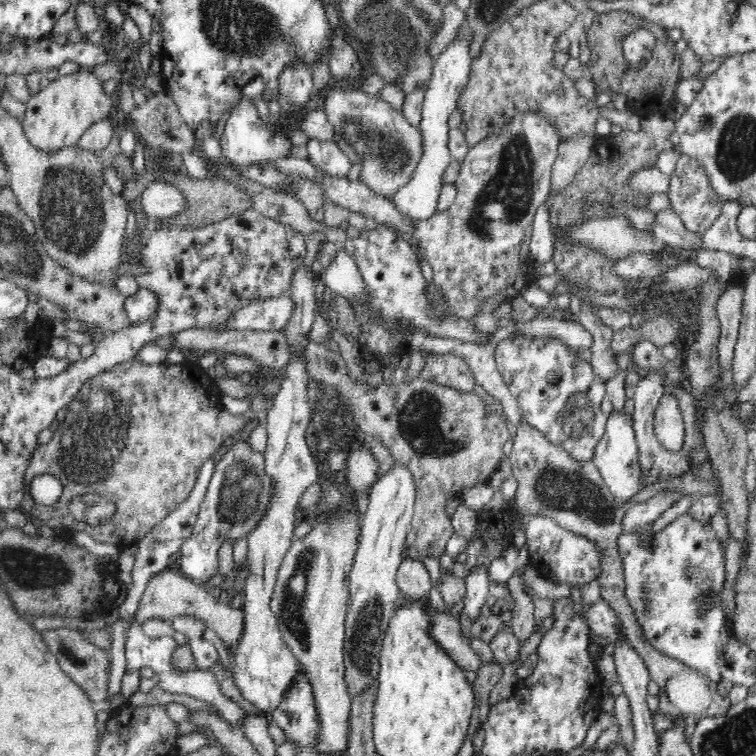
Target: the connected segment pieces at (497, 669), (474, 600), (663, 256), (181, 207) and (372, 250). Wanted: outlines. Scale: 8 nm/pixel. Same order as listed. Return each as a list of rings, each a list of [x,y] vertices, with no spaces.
[[[497,662],[483,663],[476,673],[477,679],[472,683],[475,707],[469,726],[470,739],[488,720],[489,708],[491,707],[488,697],[502,676],[502,667]]]
[[[475,565],[463,580],[466,582],[466,596],[460,607],[474,623],[481,616],[481,609],[485,605],[492,585],[488,567]]]
[[[668,247],[664,253],[648,255],[644,253],[632,254],[630,258],[624,258],[614,266],[614,272],[630,282],[636,282],[638,278],[654,278],[666,267],[675,267],[678,263],[696,260],[696,252],[686,249],[672,249]]]
[[[161,181],[148,184],[141,196],[141,202],[144,203],[145,214],[164,220],[180,216],[188,208],[188,197],[184,192]]]
[[[377,225],[374,229],[365,229],[360,236],[346,242],[344,251],[353,256],[356,267],[366,283],[366,289],[372,296],[372,306],[384,318],[402,318],[408,323],[408,329],[420,329],[430,335],[442,338],[454,338],[460,342],[486,344],[493,334],[477,334],[471,319],[464,319],[454,313],[442,314],[440,318],[429,316],[429,302],[425,292],[424,276],[416,261],[417,254],[402,238],[391,229]]]

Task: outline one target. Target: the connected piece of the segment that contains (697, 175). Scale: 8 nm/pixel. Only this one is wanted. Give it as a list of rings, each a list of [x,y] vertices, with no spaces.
[[[684,154],[678,158],[676,170],[670,175],[668,198],[670,209],[682,219],[686,229],[699,235],[703,235],[714,224],[723,209],[720,197],[712,189],[705,171],[694,158]]]

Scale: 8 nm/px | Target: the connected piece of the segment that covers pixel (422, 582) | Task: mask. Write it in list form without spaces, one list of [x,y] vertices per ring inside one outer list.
[[[406,557],[400,563],[397,578],[400,593],[407,599],[426,602],[432,588],[430,574],[419,557]]]

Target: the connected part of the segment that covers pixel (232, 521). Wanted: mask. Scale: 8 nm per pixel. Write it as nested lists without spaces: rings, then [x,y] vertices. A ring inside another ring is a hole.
[[[248,434],[220,454],[202,500],[198,520],[192,534],[186,538],[179,550],[179,571],[188,579],[206,586],[207,580],[218,570],[220,546],[226,540],[234,543],[238,538],[246,538],[264,518],[274,494],[274,481],[264,468],[264,452],[254,451],[250,447]]]

